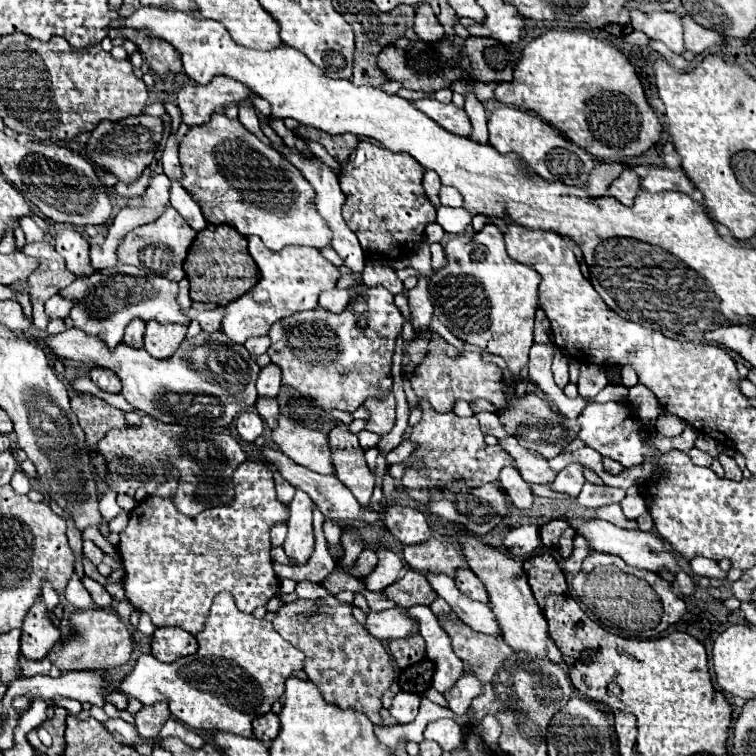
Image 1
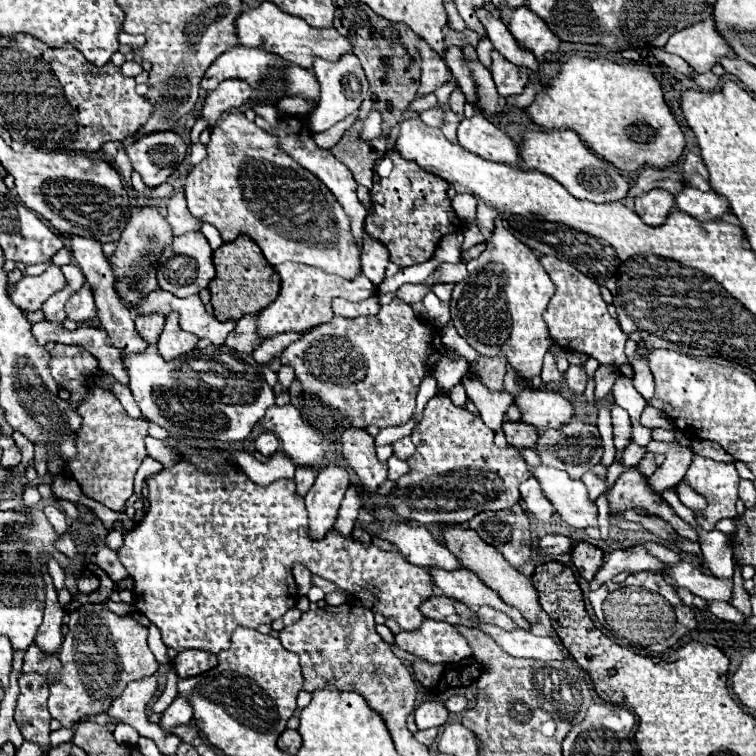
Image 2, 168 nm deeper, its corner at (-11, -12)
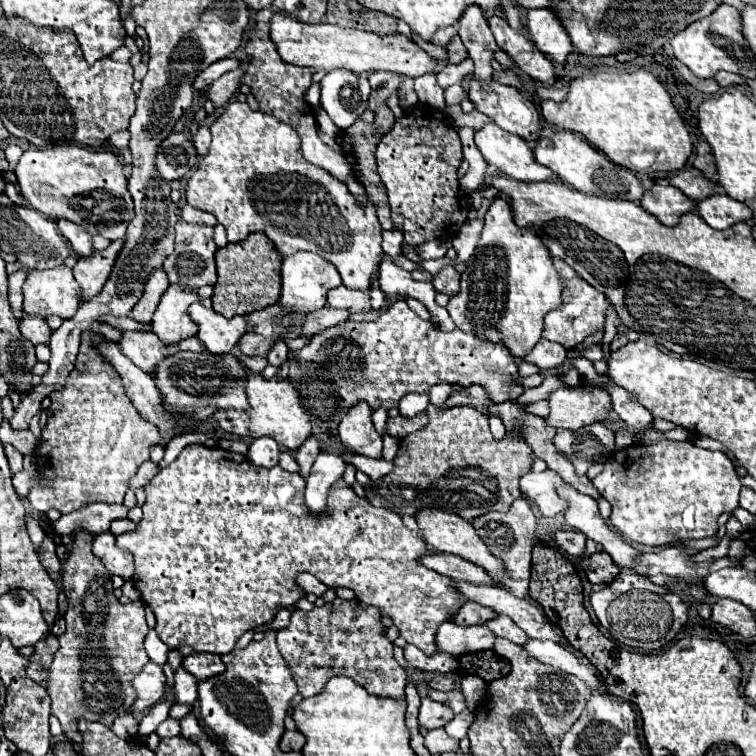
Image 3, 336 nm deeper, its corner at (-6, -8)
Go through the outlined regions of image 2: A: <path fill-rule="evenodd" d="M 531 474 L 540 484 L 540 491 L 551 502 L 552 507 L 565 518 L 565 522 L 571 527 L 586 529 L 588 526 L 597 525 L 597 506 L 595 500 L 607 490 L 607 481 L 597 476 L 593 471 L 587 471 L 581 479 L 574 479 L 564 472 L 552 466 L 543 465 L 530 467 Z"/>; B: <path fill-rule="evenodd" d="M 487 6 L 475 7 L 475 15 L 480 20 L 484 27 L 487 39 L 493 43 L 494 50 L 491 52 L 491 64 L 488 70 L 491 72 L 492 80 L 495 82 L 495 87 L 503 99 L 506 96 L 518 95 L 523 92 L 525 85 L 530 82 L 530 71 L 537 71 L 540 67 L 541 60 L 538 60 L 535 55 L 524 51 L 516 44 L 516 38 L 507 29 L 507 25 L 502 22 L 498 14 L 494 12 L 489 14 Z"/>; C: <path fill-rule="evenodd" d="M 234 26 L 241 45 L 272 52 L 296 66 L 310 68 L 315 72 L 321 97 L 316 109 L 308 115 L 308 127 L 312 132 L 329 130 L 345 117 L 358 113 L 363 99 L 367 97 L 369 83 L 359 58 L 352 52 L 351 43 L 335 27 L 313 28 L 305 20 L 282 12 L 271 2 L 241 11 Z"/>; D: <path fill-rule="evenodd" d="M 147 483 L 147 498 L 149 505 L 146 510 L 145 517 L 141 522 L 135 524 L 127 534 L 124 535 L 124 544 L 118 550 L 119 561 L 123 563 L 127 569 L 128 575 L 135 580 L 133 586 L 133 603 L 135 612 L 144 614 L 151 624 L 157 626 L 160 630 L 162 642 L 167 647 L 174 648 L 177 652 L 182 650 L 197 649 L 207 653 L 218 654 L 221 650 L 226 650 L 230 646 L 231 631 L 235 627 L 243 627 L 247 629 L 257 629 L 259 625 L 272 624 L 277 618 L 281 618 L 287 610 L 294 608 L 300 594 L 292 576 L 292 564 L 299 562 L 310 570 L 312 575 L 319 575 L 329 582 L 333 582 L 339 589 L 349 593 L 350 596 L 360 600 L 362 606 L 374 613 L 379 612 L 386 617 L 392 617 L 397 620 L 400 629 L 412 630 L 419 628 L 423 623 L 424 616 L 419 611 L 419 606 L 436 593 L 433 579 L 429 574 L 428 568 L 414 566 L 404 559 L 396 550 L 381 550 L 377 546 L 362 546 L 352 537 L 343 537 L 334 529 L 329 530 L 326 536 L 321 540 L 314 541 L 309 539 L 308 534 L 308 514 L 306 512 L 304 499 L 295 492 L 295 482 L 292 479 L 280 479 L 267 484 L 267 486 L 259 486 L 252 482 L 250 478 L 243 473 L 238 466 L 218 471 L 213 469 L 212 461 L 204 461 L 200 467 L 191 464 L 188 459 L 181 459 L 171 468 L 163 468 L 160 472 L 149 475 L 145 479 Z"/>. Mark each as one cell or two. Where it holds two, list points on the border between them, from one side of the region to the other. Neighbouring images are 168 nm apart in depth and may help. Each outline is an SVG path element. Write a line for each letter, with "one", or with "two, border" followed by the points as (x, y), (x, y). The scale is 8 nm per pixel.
A: two, border (581, 479), (582, 484), (587, 490), (587, 495), (594, 501)
B: two, border (494, 49), (512, 63), (522, 65), (530, 70)
C: two, border (351, 51), (344, 52), (333, 60), (316, 56), (312, 60), (312, 68)
D: one

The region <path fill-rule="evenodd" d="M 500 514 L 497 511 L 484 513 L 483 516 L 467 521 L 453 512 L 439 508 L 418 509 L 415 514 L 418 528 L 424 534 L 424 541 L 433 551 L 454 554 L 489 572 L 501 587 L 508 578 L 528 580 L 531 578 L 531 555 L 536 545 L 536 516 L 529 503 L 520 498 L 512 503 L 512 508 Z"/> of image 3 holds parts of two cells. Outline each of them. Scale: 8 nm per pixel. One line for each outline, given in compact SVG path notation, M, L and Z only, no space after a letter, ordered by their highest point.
M524 498L514 501L512 508L505 513L490 511L484 513L483 516L473 518L471 524L482 542L486 544L488 551L502 560L503 568L509 578L528 580L531 578L531 555L537 543L536 534L534 534L536 532L536 516Z
M439 508L418 509L415 518L418 523L418 528L420 528L422 534L424 534L424 541L429 547L433 548L433 551L454 554L455 556L469 560L469 562L477 564L477 566L489 572L493 580L497 581L497 584L501 587L505 586L504 582L509 577L503 568L502 560L493 556L493 554L488 551L486 544L482 542L478 533L476 533L476 529L472 526L471 521L467 521L461 518L461 516L453 514L453 512L445 512L445 510L440 510Z

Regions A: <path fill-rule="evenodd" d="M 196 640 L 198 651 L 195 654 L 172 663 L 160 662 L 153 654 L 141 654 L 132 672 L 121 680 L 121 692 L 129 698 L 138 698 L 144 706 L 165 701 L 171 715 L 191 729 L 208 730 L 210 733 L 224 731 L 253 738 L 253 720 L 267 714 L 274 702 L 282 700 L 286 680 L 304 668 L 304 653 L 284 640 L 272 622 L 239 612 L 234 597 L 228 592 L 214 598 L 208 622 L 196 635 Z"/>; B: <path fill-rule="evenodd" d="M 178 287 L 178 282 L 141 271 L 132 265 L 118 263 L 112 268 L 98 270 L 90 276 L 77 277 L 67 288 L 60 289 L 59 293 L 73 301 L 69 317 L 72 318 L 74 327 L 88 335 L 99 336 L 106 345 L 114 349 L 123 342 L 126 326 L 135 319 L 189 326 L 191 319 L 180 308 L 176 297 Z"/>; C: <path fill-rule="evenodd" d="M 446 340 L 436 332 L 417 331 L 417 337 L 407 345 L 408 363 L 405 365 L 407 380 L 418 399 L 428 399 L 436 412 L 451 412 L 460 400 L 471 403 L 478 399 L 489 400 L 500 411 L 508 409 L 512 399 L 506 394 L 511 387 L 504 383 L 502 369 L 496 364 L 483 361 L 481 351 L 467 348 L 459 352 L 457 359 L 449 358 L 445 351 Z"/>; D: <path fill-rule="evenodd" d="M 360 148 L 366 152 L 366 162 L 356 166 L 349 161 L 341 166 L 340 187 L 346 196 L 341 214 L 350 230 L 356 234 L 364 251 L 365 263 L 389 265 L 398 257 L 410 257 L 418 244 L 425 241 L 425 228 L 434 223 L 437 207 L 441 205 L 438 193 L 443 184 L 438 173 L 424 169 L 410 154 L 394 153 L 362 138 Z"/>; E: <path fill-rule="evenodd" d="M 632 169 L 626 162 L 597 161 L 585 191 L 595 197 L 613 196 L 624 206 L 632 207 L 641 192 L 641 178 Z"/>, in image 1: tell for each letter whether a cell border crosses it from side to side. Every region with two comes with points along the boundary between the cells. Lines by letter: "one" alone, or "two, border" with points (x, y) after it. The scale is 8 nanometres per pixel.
A: one
B: one
C: one
D: two, border (426, 169), (422, 179), (423, 189), (428, 199), (436, 207)
E: two, border (628, 165), (609, 186), (606, 191), (607, 194)

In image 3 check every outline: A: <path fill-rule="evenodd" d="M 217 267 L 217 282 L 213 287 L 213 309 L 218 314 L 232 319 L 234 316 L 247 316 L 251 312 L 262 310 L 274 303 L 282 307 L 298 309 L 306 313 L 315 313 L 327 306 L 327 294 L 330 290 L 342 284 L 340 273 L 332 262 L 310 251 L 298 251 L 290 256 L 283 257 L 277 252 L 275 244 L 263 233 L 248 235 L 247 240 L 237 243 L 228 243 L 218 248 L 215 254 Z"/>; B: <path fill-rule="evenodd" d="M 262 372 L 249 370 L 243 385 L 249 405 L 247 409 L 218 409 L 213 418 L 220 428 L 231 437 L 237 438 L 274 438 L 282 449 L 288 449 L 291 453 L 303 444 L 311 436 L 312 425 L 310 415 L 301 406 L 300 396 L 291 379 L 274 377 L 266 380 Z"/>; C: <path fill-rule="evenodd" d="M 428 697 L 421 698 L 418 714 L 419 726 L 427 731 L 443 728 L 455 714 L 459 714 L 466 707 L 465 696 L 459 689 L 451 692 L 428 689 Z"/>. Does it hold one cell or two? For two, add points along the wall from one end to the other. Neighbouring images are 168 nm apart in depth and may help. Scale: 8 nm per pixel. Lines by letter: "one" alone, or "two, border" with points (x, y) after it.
A: two, border (283, 257), (280, 267), (280, 295), (277, 300), (278, 302)
B: one
C: two, border (428, 697), (445, 703), (454, 714)

